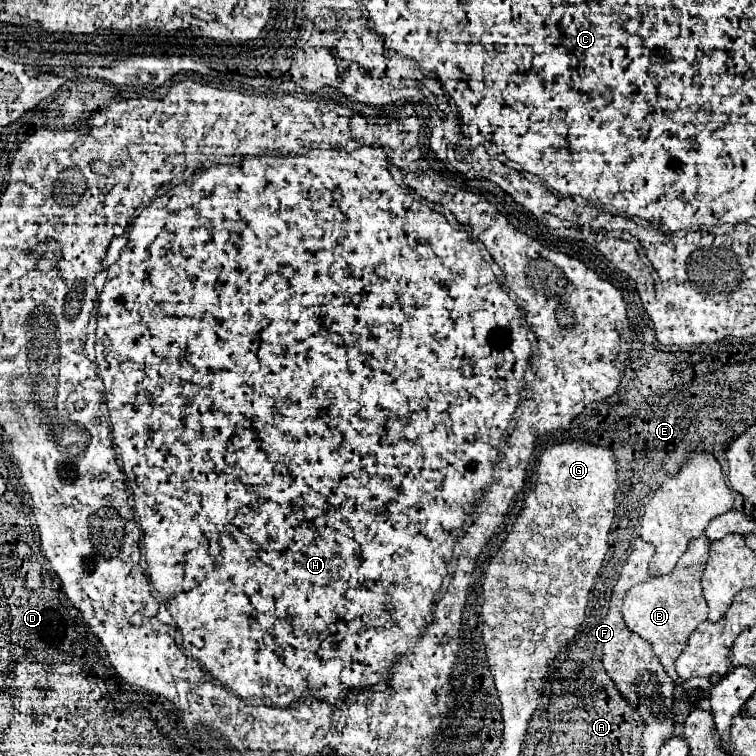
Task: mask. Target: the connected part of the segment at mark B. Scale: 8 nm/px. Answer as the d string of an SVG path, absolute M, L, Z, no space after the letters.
M705 536L691 540L687 552L679 558L679 564L673 568L671 574L641 582L633 586L623 598L621 614L625 624L629 626L629 630L639 634L653 646L661 664L665 666L665 672L673 680L679 678L675 672L677 656L685 650L691 632L703 620L707 620L707 602L703 600L701 594L701 574L703 574L703 564L707 562L709 544L711 542Z

